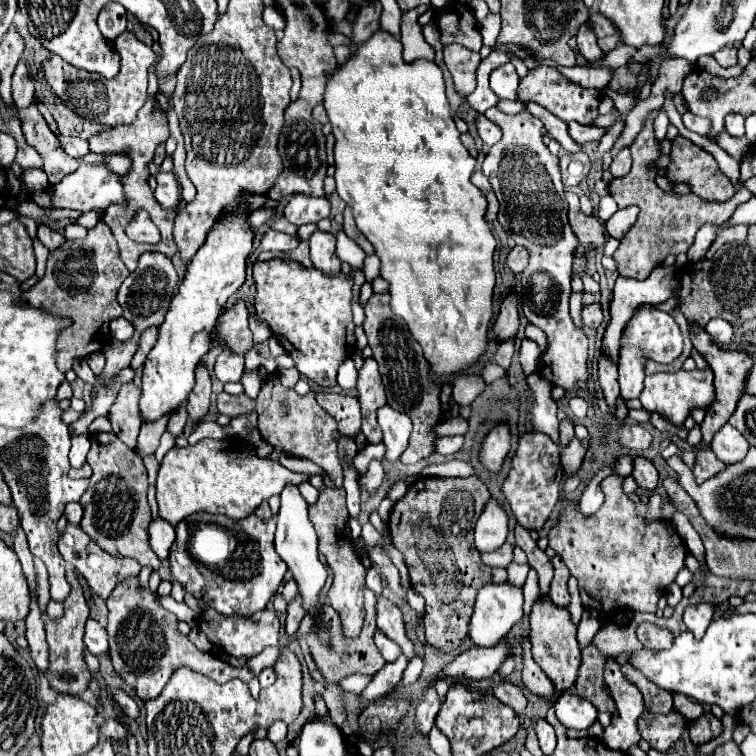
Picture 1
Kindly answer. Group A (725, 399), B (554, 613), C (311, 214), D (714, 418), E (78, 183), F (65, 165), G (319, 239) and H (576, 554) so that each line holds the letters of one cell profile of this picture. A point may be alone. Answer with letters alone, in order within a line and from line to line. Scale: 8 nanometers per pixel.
A D
B
C
E
F
G
H

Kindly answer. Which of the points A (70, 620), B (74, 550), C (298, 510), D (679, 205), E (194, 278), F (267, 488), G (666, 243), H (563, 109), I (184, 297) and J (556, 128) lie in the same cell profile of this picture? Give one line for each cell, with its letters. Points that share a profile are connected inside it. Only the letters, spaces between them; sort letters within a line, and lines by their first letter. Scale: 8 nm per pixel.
A
B
C
D G
E I
F
H
J

